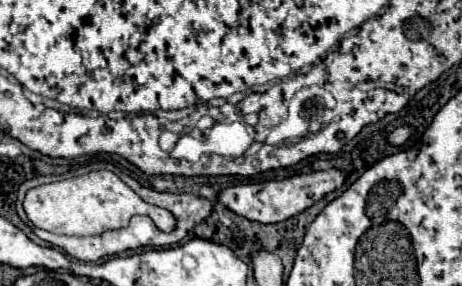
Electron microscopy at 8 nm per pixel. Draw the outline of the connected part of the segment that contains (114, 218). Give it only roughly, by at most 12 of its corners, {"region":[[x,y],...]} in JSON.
{"region":[[94,170],[26,192],[28,220],[92,236],[136,214],[169,233],[175,218],[114,172]]}

